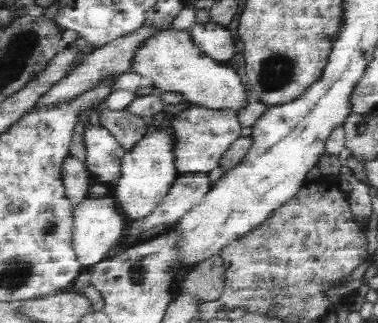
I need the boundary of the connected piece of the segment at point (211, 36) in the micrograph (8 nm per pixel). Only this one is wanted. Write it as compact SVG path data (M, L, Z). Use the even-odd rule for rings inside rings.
M214 21L193 24L188 29L195 47L213 60L230 64L229 60L237 54L236 38L231 36L229 28Z

